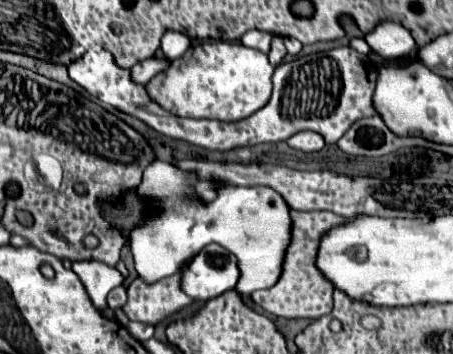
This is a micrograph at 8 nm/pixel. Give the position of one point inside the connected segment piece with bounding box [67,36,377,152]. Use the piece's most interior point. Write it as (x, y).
(326, 92)

